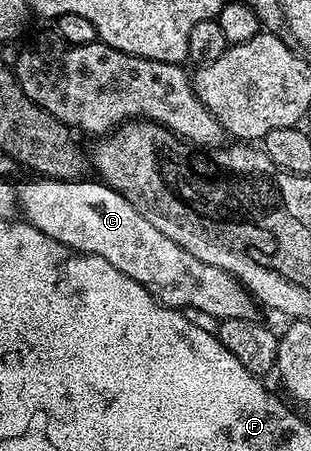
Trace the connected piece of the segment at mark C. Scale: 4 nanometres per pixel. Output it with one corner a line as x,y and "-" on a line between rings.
28,177
28,182
18,183
17,206
22,217
37,227
45,236
65,244
77,254
101,256
101,260
109,260
117,272
125,272
141,288
145,288
164,306
173,306
176,310
186,312
189,308
197,308
197,312
206,312
220,320
225,318
255,318
257,303
251,293
245,289
232,274
225,273
221,268
213,268
213,264
205,264
205,260
197,260
197,256
185,252
181,244
173,244
165,232
157,232
125,196
121,196
101,180
61,180
60,178

